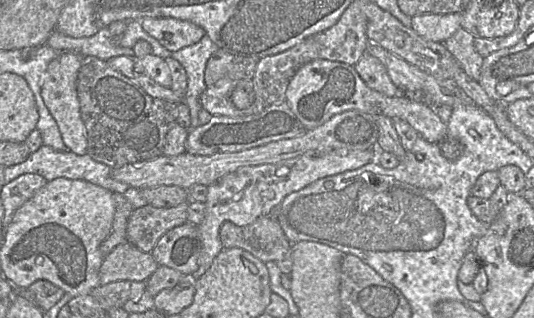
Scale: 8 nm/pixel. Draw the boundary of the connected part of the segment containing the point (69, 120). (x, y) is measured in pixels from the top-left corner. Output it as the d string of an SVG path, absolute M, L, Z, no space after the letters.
M74 51L59 53L48 65L43 77L41 95L60 130L67 149L77 155L87 153L87 132L81 117L80 102L77 94L77 78L83 56Z

